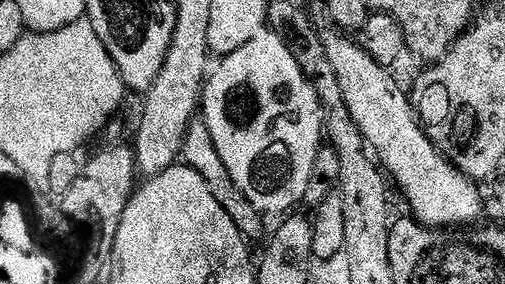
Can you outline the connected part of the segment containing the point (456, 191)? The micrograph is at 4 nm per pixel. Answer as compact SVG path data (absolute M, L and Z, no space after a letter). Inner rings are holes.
M329 26L329 29L324 29L321 32L321 41L323 50L327 50L327 62L331 62L331 70L335 70L335 78L339 78L339 90L343 90L343 102L347 102L347 110L351 114L355 126L375 156L375 151L377 151L376 159L391 180L391 175L393 175L392 183L394 185L397 183L401 187L401 192L405 195L406 202L409 203L408 211L420 224L430 228L452 229L454 226L472 225L469 223L481 216L481 192L477 189L480 187L460 172L452 162L446 160L444 154L431 143L428 134L418 121L417 113L406 89L404 92L397 85L396 78L389 73L392 71L379 62L375 62L375 58L371 58L371 54L367 54L352 35L346 34L336 27Z

